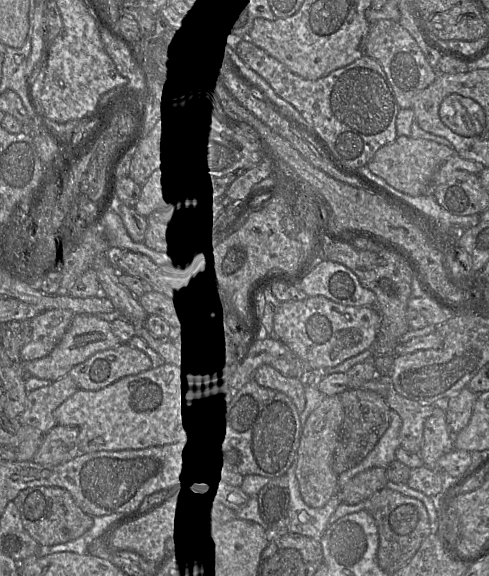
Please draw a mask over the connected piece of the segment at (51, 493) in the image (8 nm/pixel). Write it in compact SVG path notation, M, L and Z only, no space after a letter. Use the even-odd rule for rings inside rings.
M34 486L23 489L16 499L24 528L40 546L53 546L81 537L94 524L93 517L85 513L71 493L56 486Z

